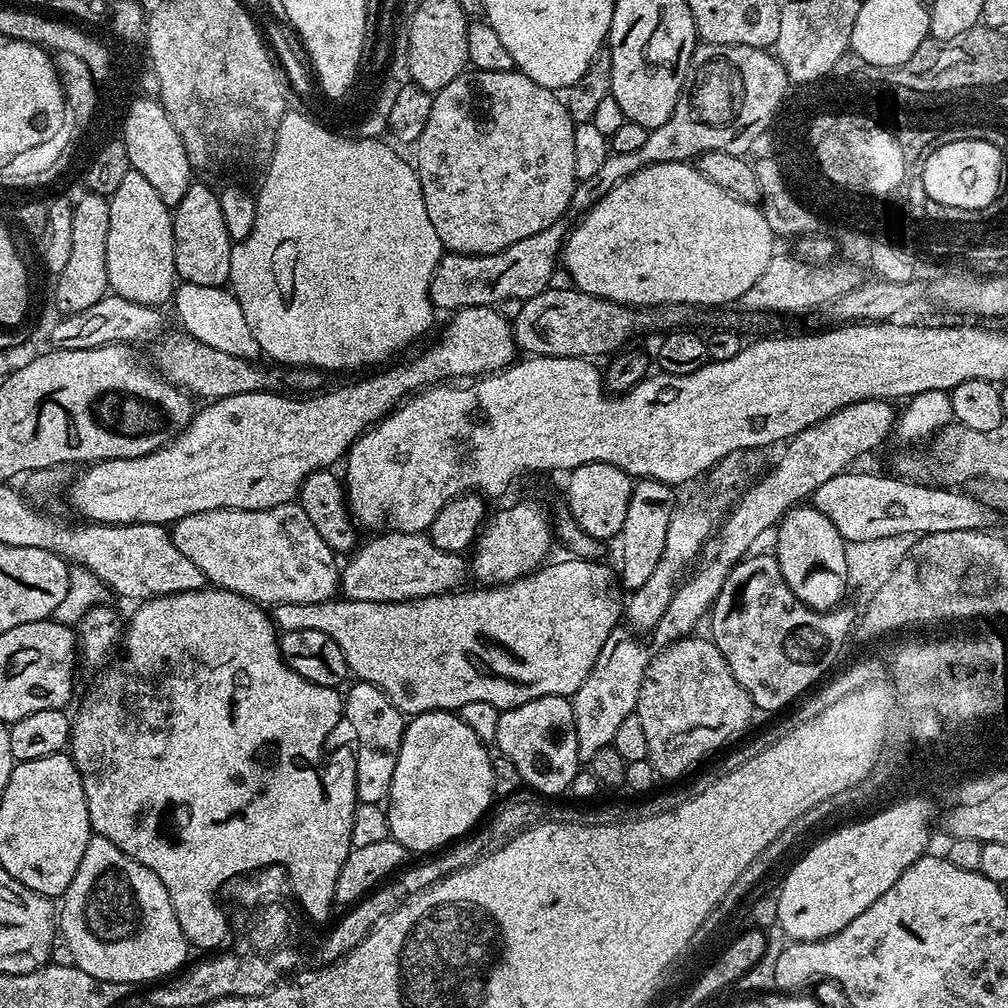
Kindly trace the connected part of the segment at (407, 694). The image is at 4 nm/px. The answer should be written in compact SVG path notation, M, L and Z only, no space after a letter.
M563 558L557 564L545 563L543 566L509 584L497 584L495 586L484 586L481 592L460 592L464 590L453 590L444 593L443 596L424 596L420 600L403 600L402 602L358 602L357 600L345 600L333 598L321 604L302 604L300 602L286 602L275 605L270 615L273 624L280 632L290 630L322 630L322 634L330 634L334 642L338 642L338 650L342 650L342 658L346 658L346 666L349 673L357 681L372 684L378 690L390 698L390 702L405 717L420 716L424 712L456 712L466 702L490 702L490 706L501 710L517 708L534 698L543 696L567 696L571 698L586 682L586 674L594 666L602 646L606 646L606 638L621 623L622 620L622 588L619 583L614 582L614 572L607 568L608 564L601 561L586 561L573 558Z

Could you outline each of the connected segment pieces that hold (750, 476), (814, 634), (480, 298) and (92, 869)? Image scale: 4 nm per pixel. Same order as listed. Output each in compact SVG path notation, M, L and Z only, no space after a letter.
M749 450L735 452L722 458L722 462L715 464L712 471L707 473L708 485L704 488L705 496L692 496L689 500L679 501L678 507L670 518L670 530L666 530L666 547L662 550L662 558L658 558L658 566L654 566L654 574L650 574L646 586L635 589L629 595L632 596L629 600L627 597L626 624L633 633L655 633L658 622L662 622L662 614L666 614L666 606L670 606L670 598L674 598L678 583L685 575L687 564L691 565L701 555L704 545L715 533L722 519L722 511L720 512L711 498L716 503L726 503L725 505L735 501L740 493L761 475L760 456L759 451Z
M749 554L735 564L710 609L712 633L710 639L722 658L730 666L734 678L748 691L752 703L764 712L776 712L796 700L832 663L836 655L850 640L854 628L854 614L848 606L837 606L831 612L816 612L805 606L792 593L790 586L782 578L775 555L756 556Z
M559 220L538 234L530 234L530 238L522 238L522 242L514 242L514 246L506 246L506 250L498 254L467 256L448 252L441 256L430 278L428 291L433 309L500 306L503 300L523 302L534 298L534 294L542 294L550 287L552 275L558 271L558 261L569 231L569 225Z
M93 834L90 842L86 842L86 854L82 854L82 862L78 862L78 870L64 892L62 903L64 905L58 908L59 935L70 950L72 963L86 970L86 974L94 974L94 978L139 986L147 980L163 981L179 973L189 963L190 945L182 926L178 926L166 886L162 886L154 870L146 870L142 862L134 862L134 858L122 854L122 850L106 838Z

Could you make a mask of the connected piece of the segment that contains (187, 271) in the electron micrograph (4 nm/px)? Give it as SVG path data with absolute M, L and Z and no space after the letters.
M193 182L182 202L172 212L174 234L174 266L177 277L185 284L223 288L230 278L230 254L233 241L222 218L222 206L217 189Z

